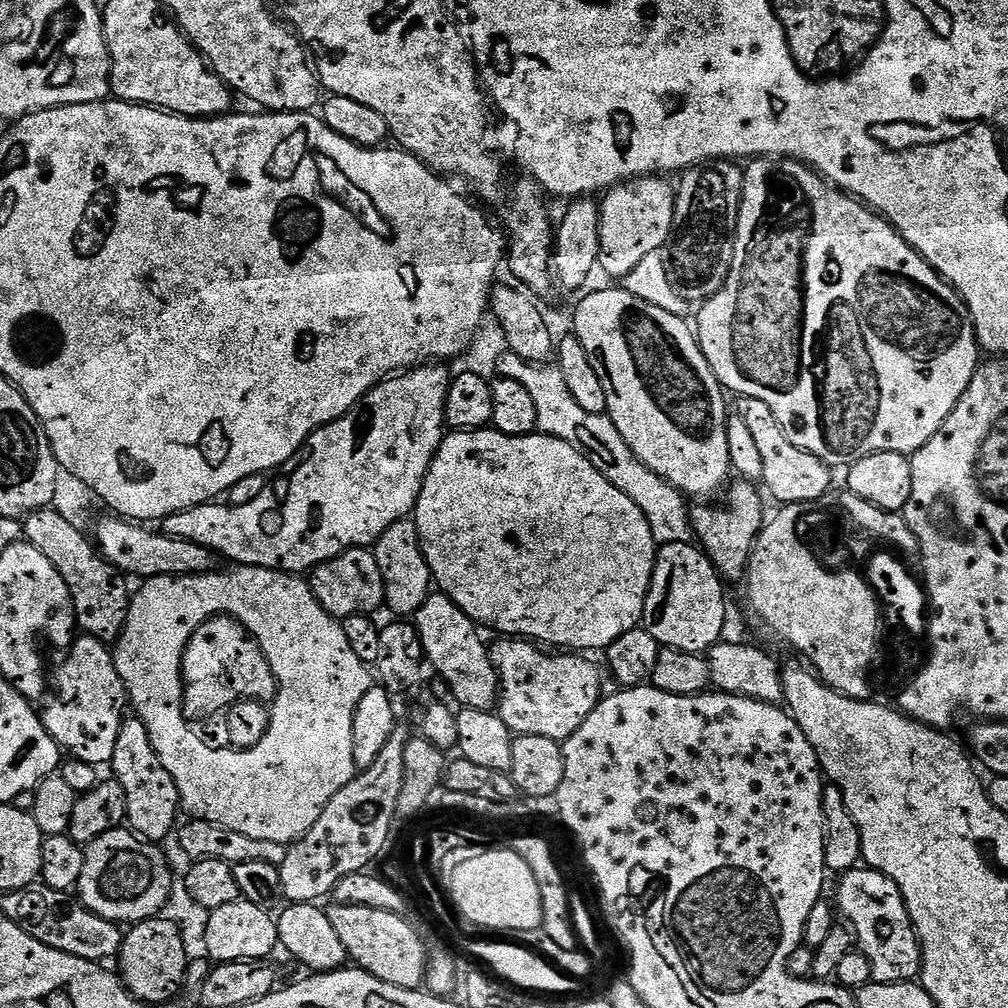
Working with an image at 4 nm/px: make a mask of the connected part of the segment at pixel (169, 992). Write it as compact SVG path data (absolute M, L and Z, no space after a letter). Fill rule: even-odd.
M161 918L143 920L140 924L131 925L124 932L118 963L118 975L128 993L137 996L145 1006L164 1004L167 1000L174 999L179 994L190 969L179 925Z

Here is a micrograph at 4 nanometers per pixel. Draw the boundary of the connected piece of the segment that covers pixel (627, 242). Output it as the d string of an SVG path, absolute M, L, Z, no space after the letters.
M653 174L650 176L637 176L634 180L626 180L615 184L603 193L602 199L599 201L600 206L600 263L599 267L604 268L604 272L608 276L613 276L613 281L623 281L626 274L630 274L630 270L634 270L634 266L638 266L638 262L642 262L642 258L646 258L646 254L654 254L661 251L667 245L668 239L672 237L672 223L674 222L674 214L676 213L676 188L668 185L663 175Z

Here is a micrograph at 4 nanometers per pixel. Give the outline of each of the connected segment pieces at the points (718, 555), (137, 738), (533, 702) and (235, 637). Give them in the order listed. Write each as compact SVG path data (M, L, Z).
M740 478L736 482L736 485L733 483L727 489L728 501L721 508L715 508L712 502L700 502L697 503L700 504L697 508L695 505L691 509L692 531L699 547L704 549L704 553L712 559L712 565L716 567L717 572L728 582L745 579L748 558L752 554L752 548L756 545L756 537L760 535L760 530L766 523L765 497L761 489L755 483L745 479Z
M137 718L125 719L118 734L118 746L110 765L111 775L126 790L126 824L131 831L153 842L164 842L173 835L176 816L182 811L178 786L162 766L148 737L146 726Z
M500 638L490 648L492 665L500 675L498 715L516 736L538 734L542 738L565 741L600 703L605 677L584 654L547 656L536 652L537 645L524 638Z
M216 620L212 624L206 625L206 630L200 631L200 634L194 638L188 656L186 656L186 676L182 678L182 686L190 686L190 688L198 688L204 696L188 696L190 702L186 704L186 712L190 718L200 718L200 716L208 716L208 726L218 726L228 724L228 720L235 720L234 712L238 708L244 708L244 702L251 702L255 705L258 698L268 698L272 696L272 678L268 672L268 666L260 654L260 650L256 648L256 644L252 640L248 640L248 636L232 622L228 620Z

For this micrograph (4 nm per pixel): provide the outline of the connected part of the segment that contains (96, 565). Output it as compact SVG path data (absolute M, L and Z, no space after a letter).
M53 506L40 508L23 517L23 524L23 539L42 550L42 554L54 562L58 574L62 574L74 602L77 629L85 636L93 636L105 642L119 640L124 623L128 621L130 603L129 581L125 573L100 555L99 547L90 539L89 533L87 536L80 529L82 527L79 523L67 521Z

